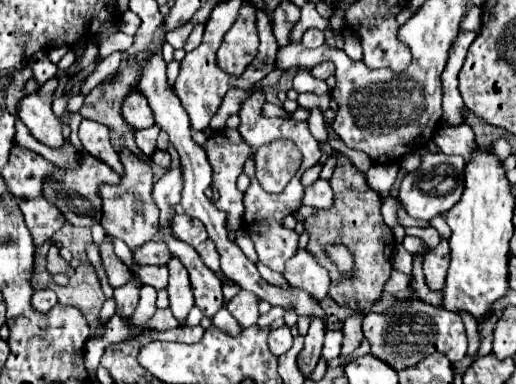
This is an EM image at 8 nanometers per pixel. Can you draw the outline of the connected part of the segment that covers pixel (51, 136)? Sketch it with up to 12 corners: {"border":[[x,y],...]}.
{"border":[[46,81],[22,99],[18,115],[44,145],[64,145],[62,125],[52,113],[52,91]]}

